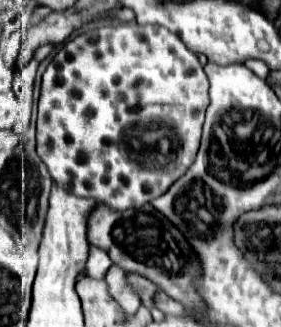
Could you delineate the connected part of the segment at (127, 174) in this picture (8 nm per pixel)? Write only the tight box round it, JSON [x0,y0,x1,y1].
[37,21,209,209]

